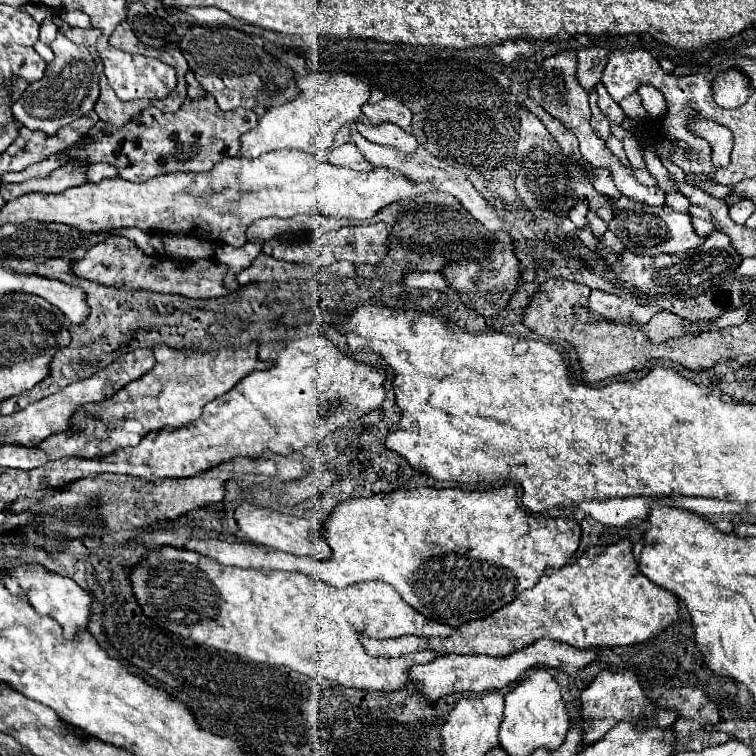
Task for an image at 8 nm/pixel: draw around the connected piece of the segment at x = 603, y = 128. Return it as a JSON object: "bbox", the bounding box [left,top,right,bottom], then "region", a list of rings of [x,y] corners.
{"bbox":[589,90,610,141],"region":[[[595,90],[589,93],[589,105],[591,108],[590,125],[596,132],[597,136],[603,141],[606,141],[610,134],[610,124],[606,117],[602,114],[597,104],[598,95]]]}

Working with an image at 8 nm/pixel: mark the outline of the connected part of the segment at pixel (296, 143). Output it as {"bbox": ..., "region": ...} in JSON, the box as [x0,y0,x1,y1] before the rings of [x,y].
{"bbox":[240,71,373,158],"region":[[[311,71],[306,78],[300,80],[298,98],[294,98],[282,106],[268,108],[266,114],[258,120],[258,126],[242,136],[240,156],[256,158],[264,152],[282,150],[282,148],[306,150],[310,154],[324,152],[324,150],[328,150],[328,144],[322,144],[322,130],[324,130],[324,134],[328,130],[328,140],[334,140],[336,132],[350,122],[355,122],[352,128],[356,128],[356,124],[360,124],[360,122],[364,126],[373,126],[366,125],[365,118],[358,121],[362,114],[360,108],[368,100],[368,96],[370,96],[370,86],[364,84],[362,80],[354,78],[352,74]]]}

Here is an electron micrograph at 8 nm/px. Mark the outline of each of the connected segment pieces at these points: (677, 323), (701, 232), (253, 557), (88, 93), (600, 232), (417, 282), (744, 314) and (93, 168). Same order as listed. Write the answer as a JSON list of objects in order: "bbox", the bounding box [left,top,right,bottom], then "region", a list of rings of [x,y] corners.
[{"bbox":[640,312,688,342],"region":[[[660,312],[648,324],[644,324],[640,328],[642,328],[642,332],[652,342],[660,342],[660,340],[666,340],[666,338],[674,338],[674,336],[680,336],[680,334],[688,334],[686,328],[684,328],[684,324],[686,322],[682,318],[678,318],[676,314]]]},{"bbox":[692,218,714,236],"region":[[[692,218],[692,226],[694,226],[694,232],[698,234],[698,236],[708,236],[712,230],[714,230],[714,226],[712,226],[712,222],[710,220],[702,220],[702,218]]]},{"bbox":[182,484,580,628],"region":[[[506,484],[502,488],[488,490],[464,490],[464,488],[398,488],[390,494],[378,494],[376,498],[350,498],[338,504],[328,516],[322,538],[332,548],[332,558],[326,562],[312,560],[306,564],[300,556],[280,554],[266,546],[252,542],[228,542],[220,538],[190,538],[182,550],[194,550],[216,558],[220,564],[238,566],[248,570],[296,570],[324,580],[336,588],[346,588],[358,582],[382,580],[392,584],[394,590],[422,616],[458,628],[464,622],[484,618],[498,608],[512,602],[522,590],[538,584],[546,568],[562,568],[578,550],[580,526],[570,518],[544,518],[520,508],[516,488]]]},{"bbox":[12,32,98,134],"region":[[[58,32],[50,48],[56,58],[46,66],[44,78],[32,82],[12,104],[12,112],[22,126],[30,130],[42,130],[46,134],[56,134],[62,126],[86,116],[94,108],[98,100],[98,70],[88,48],[68,40],[64,32]]]},{"bbox":[588,212,608,236],"region":[[[588,212],[588,226],[596,236],[604,236],[604,232],[608,230],[606,222],[602,222],[602,218],[598,218],[594,212]]]},{"bbox":[404,272,446,290],"region":[[[412,272],[406,274],[404,282],[412,288],[426,288],[426,290],[446,290],[444,276],[440,272]]]},{"bbox":[702,305,750,330],"region":[[[744,305],[735,309],[724,312],[718,318],[712,318],[710,322],[702,322],[704,326],[708,326],[708,330],[720,330],[720,328],[728,328],[728,326],[739,326],[747,321],[750,314],[750,306]]]},{"bbox":[86,164,116,182],"region":[[[90,164],[90,168],[86,170],[88,182],[100,182],[106,176],[116,176],[116,168],[110,164]]]}]

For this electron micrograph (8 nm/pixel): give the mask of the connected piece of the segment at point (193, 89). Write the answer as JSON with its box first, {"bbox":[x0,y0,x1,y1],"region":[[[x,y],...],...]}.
{"bbox":[186,72,206,98],"region":[[[188,72],[188,74],[186,74],[186,84],[188,84],[188,96],[190,96],[190,98],[198,98],[198,96],[202,98],[202,96],[206,94],[206,92],[204,92],[204,88],[196,82],[196,78],[194,78],[194,74],[192,74],[192,72]]]}

